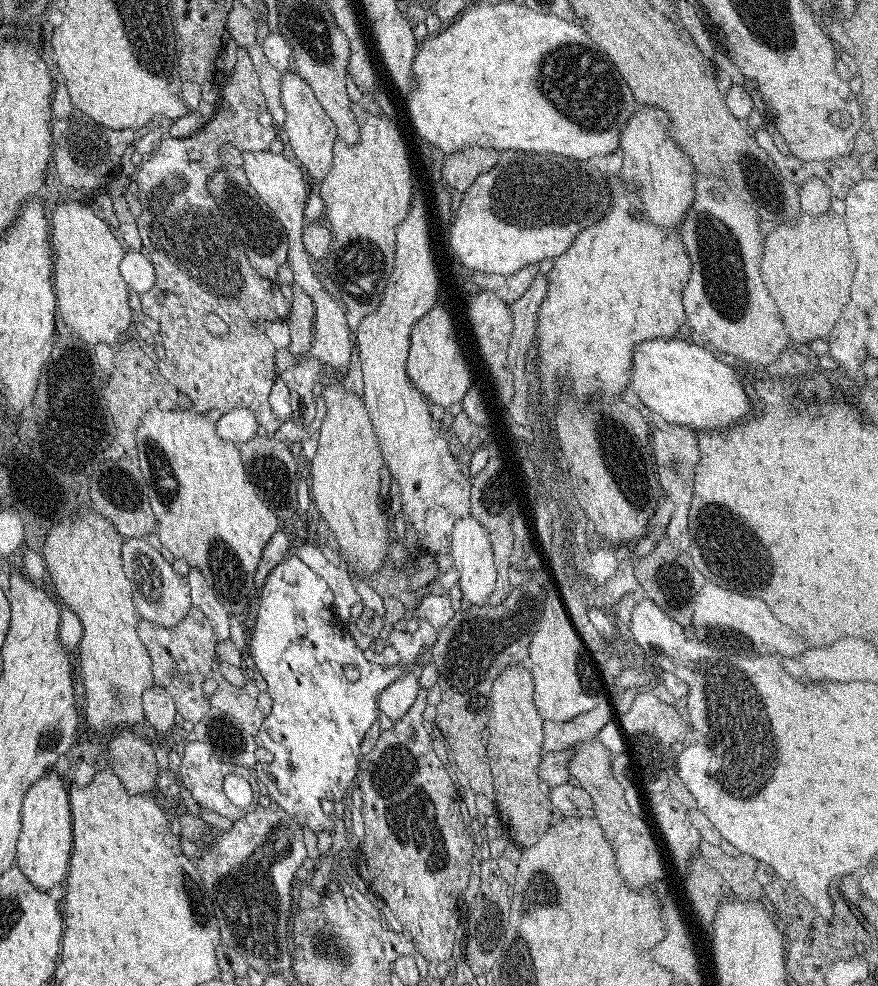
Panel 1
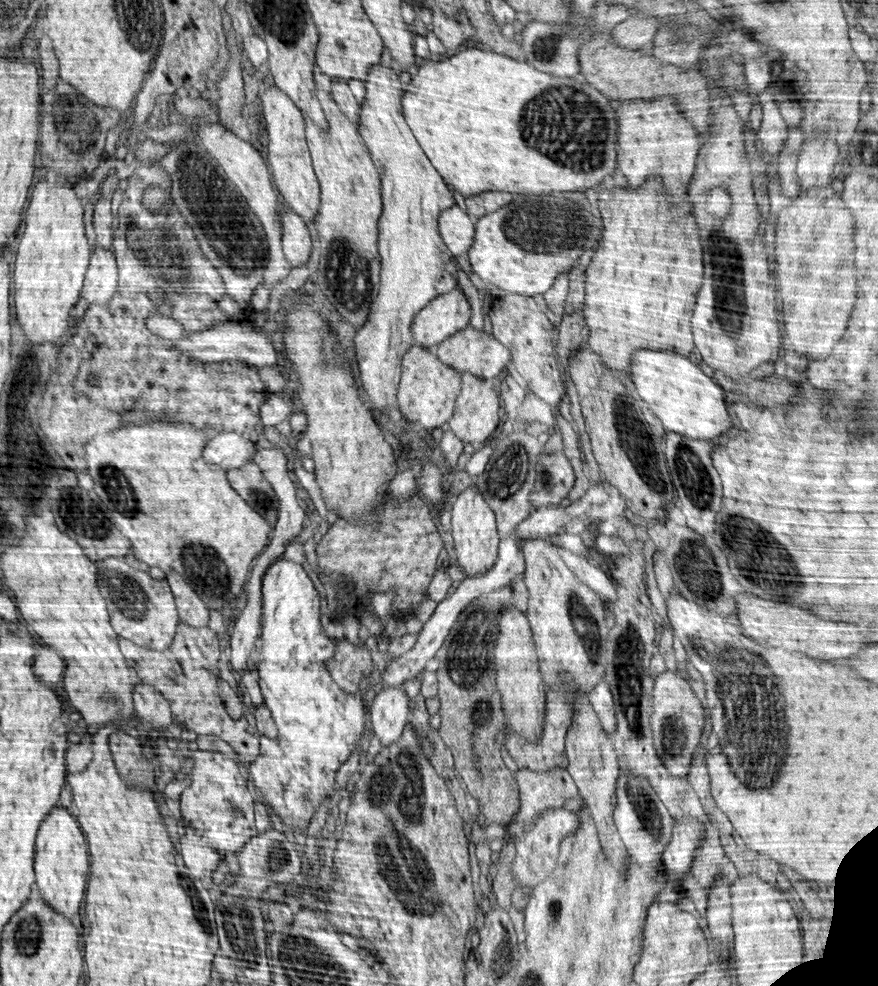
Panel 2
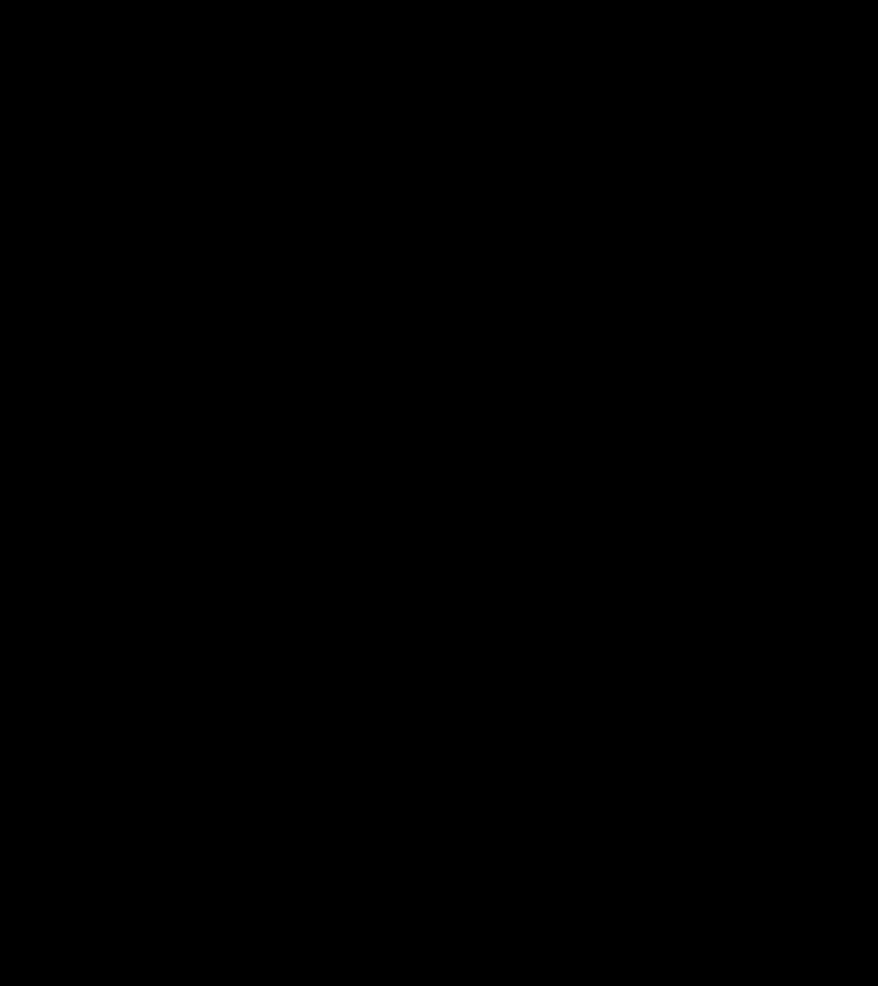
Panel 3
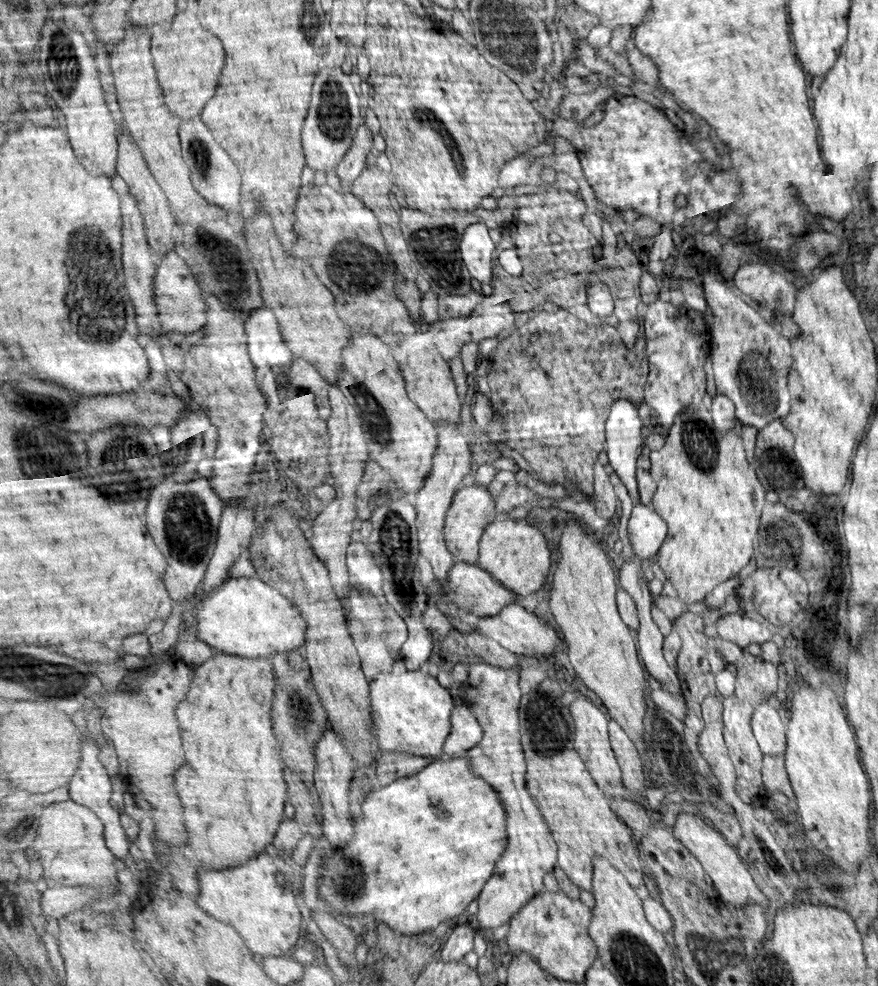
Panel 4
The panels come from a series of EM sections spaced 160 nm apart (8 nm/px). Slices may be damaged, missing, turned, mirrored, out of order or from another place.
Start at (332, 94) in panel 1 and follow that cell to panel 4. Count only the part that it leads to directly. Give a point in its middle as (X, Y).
(635, 952)

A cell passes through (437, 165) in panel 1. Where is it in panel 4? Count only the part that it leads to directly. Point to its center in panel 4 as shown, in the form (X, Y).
(466, 733)

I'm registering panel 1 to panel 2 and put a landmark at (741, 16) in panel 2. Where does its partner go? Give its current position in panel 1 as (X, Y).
(738, 32)

